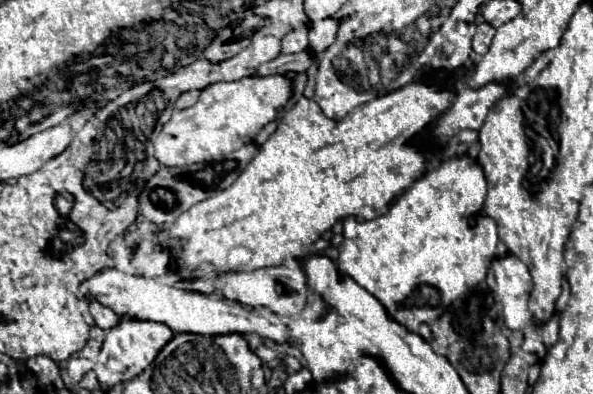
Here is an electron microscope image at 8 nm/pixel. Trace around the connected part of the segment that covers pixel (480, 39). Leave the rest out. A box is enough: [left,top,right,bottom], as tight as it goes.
[473,23,495,55]

